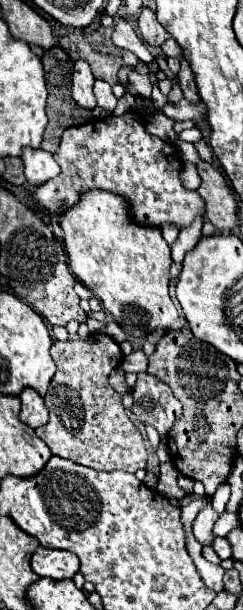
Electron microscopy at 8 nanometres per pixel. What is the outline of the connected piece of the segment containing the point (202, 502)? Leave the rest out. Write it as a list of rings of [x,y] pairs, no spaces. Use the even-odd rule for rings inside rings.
[[[203,496],[203,498],[193,498],[189,504],[183,506],[183,524],[185,524],[187,532],[191,532],[191,524],[193,524],[195,516],[197,516],[205,506],[209,506],[209,504],[211,504],[211,498],[209,498],[209,496]]]

